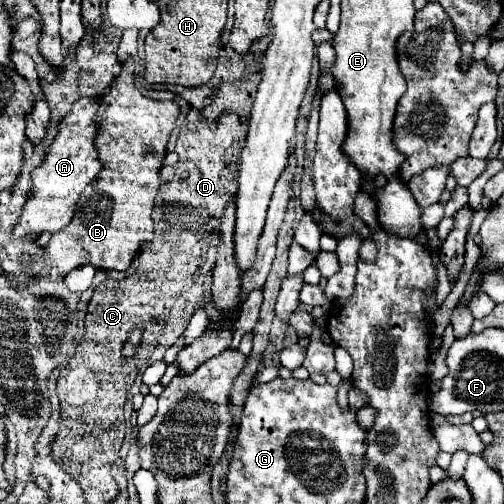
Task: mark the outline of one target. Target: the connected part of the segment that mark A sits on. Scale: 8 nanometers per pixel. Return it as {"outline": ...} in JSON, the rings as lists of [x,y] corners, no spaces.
{"outline":[[[80,98],[78,102],[72,104],[72,112],[68,114],[68,118],[60,122],[58,134],[50,142],[42,164],[32,170],[32,190],[26,198],[26,204],[22,206],[18,224],[12,230],[14,240],[32,238],[40,234],[54,234],[70,224],[78,196],[100,172],[100,160],[94,148],[94,136],[98,126],[96,110],[98,110],[96,98]]]}

